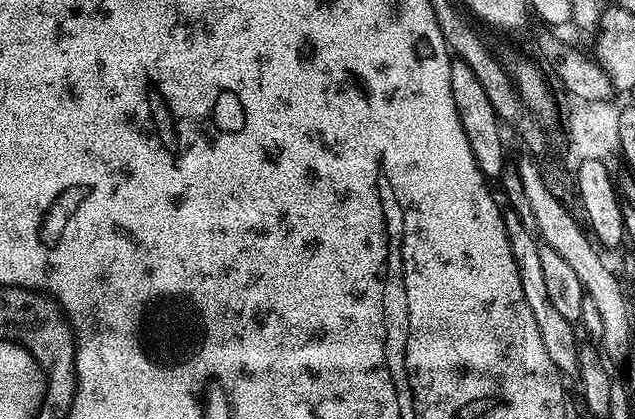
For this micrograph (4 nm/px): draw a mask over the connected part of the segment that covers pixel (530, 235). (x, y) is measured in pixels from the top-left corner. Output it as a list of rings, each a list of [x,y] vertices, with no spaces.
[[[506,209],[503,213],[503,219],[505,220],[506,235],[509,236],[510,250],[513,252],[514,259],[517,260],[522,288],[525,291],[525,300],[529,304],[530,311],[533,312],[534,320],[537,322],[545,350],[560,373],[568,373],[567,370],[577,372],[580,368],[579,348],[581,345],[575,332],[577,328],[550,303],[549,294],[546,291],[545,276],[542,275],[545,258],[542,258],[539,252],[541,248],[538,239],[531,230],[525,228],[525,224],[521,223],[521,218],[515,210]]]

